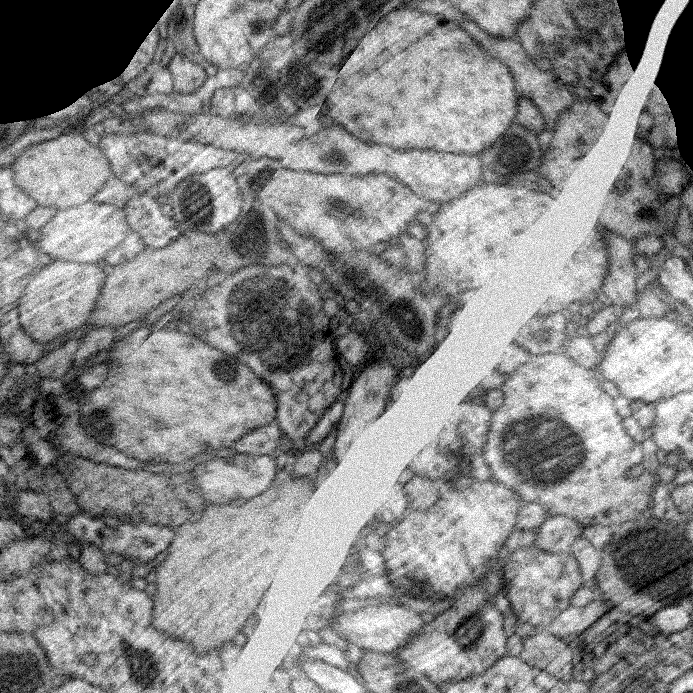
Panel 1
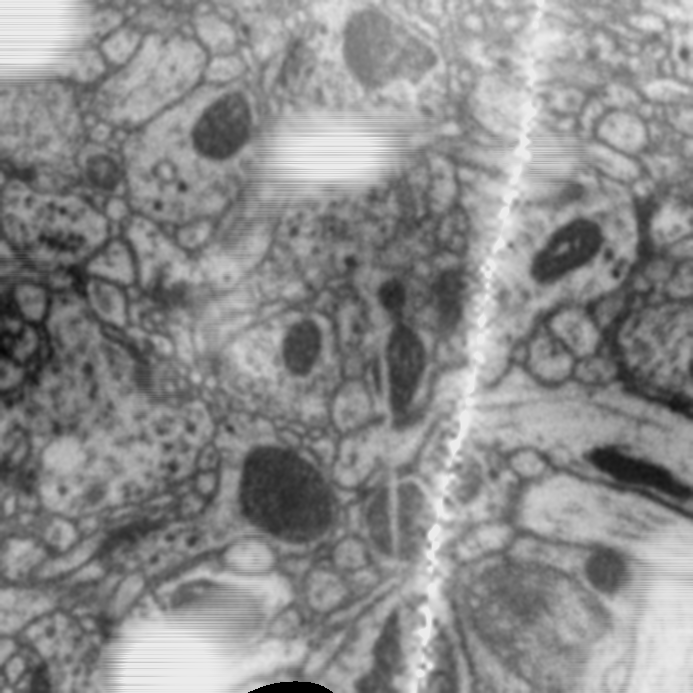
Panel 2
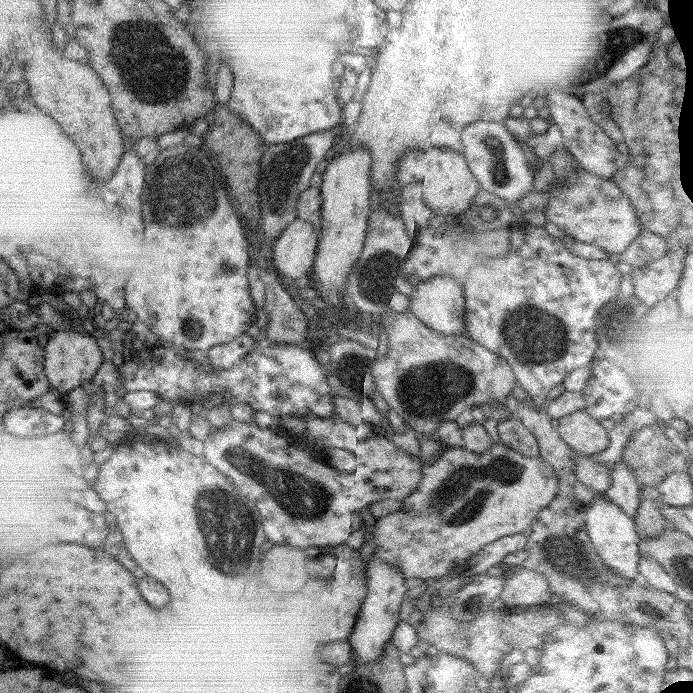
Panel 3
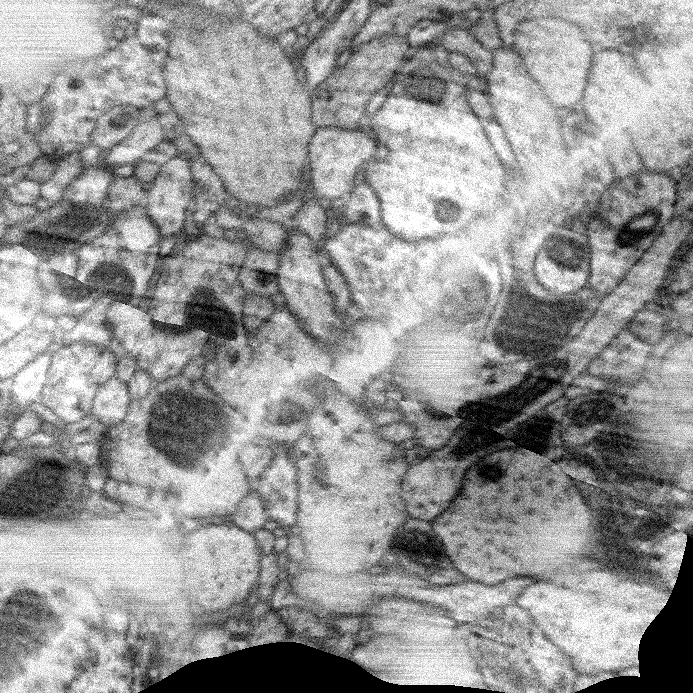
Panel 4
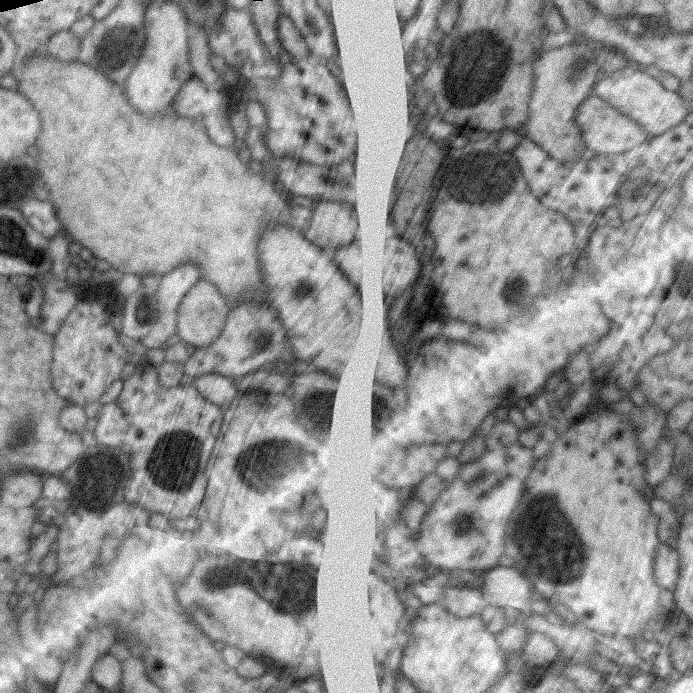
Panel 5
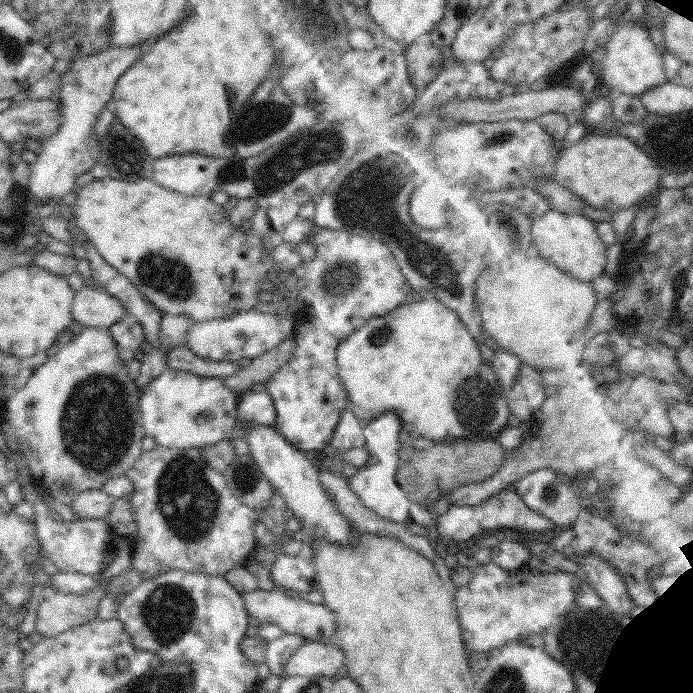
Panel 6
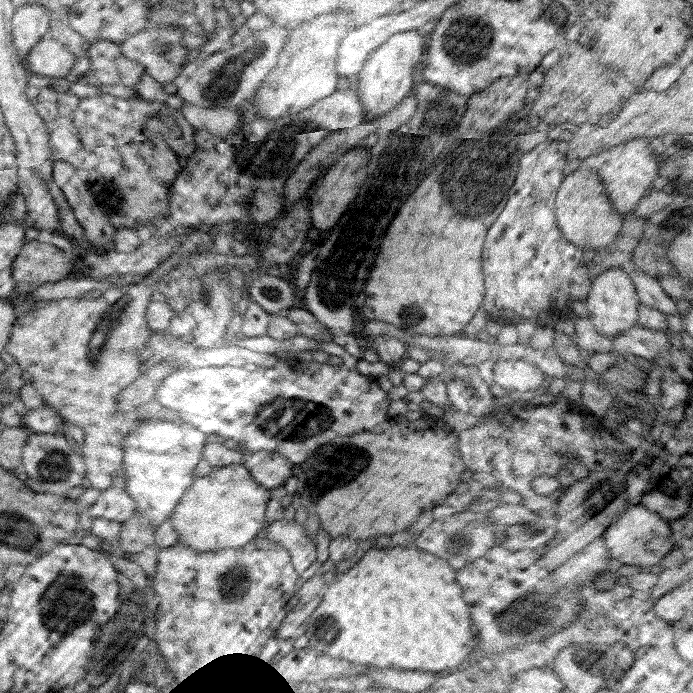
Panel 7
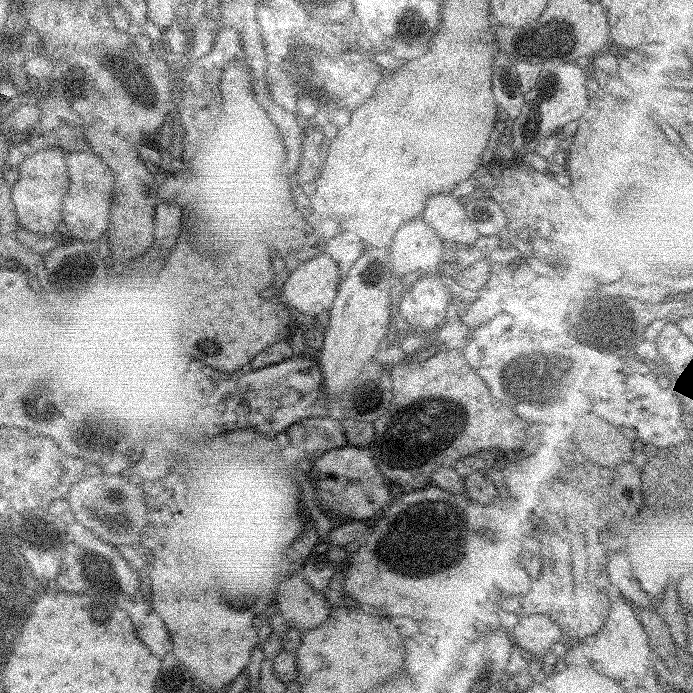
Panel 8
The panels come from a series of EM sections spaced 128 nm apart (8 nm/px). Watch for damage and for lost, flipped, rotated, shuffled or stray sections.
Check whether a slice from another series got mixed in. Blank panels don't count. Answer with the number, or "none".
2

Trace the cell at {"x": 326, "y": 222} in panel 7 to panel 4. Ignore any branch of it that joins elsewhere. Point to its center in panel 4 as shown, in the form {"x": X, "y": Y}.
{"x": 334, "y": 156}

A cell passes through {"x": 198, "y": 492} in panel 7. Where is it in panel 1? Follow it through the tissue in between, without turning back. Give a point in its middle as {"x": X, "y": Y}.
{"x": 654, "y": 360}

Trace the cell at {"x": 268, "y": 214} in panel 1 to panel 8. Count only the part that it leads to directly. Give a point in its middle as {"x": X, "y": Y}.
{"x": 31, "y": 395}

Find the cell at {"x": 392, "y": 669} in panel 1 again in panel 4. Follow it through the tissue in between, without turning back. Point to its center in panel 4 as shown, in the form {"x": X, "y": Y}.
{"x": 65, "y": 228}

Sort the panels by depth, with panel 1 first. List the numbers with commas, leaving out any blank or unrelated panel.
1, 4, 6, 8, 5, 3, 7

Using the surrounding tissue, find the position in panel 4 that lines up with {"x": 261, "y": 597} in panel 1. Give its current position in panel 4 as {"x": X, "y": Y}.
{"x": 197, "y": 145}

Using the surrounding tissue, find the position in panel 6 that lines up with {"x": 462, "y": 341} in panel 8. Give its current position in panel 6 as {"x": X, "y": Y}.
{"x": 243, "y": 584}

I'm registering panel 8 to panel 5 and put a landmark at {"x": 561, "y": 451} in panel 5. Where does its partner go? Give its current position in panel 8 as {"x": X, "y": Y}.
{"x": 190, "y": 489}

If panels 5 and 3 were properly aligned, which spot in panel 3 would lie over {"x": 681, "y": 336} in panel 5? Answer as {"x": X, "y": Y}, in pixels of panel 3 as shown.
{"x": 39, "y": 423}

